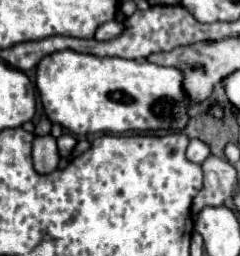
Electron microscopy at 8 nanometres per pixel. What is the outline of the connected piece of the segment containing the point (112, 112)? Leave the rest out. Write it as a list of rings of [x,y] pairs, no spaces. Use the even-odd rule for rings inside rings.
[[[64,49],[58,53],[50,53],[50,57],[44,57],[38,63],[36,87],[40,91],[44,115],[50,119],[50,123],[58,123],[74,135],[124,133],[124,131],[148,131],[148,129],[182,131],[188,123],[190,101],[182,89],[182,73],[174,67],[160,67],[148,63],[146,59],[128,61],[120,57],[96,57],[96,55]]]

